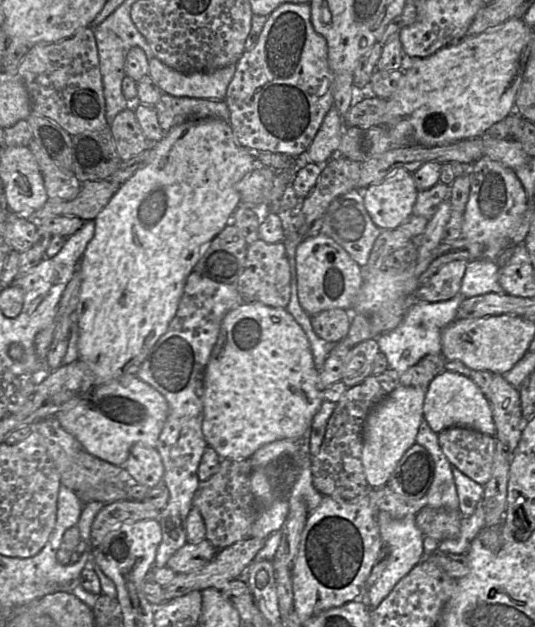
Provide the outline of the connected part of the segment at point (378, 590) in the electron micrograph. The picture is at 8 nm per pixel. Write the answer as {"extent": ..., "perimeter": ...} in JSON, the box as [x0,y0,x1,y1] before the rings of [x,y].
{"extent":[367,512,425,609],"perimeter":[[[379,512],[378,523],[382,547],[387,551],[386,566],[380,577],[367,588],[369,609],[377,607],[398,581],[424,558],[425,536],[416,525],[415,515],[411,514],[401,519],[393,519],[387,512]]]}

